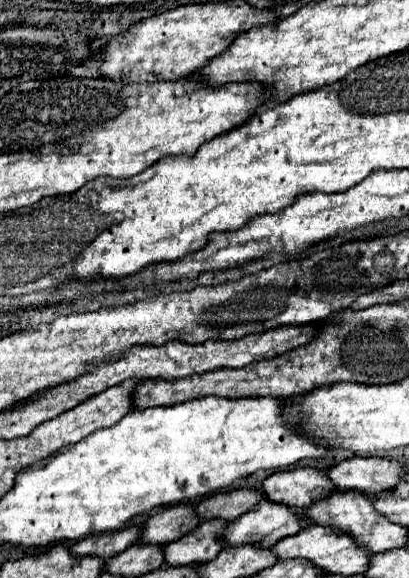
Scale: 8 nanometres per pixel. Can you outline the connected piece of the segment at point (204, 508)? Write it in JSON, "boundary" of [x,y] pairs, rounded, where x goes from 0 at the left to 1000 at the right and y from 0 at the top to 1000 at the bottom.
{"boundary":[[[572,846],[572,849],[543,849],[523,853],[518,860],[489,867],[484,891],[504,901],[513,894],[543,894],[553,901],[572,901],[587,891],[616,884],[636,867],[650,860],[636,856],[631,846]]]}

